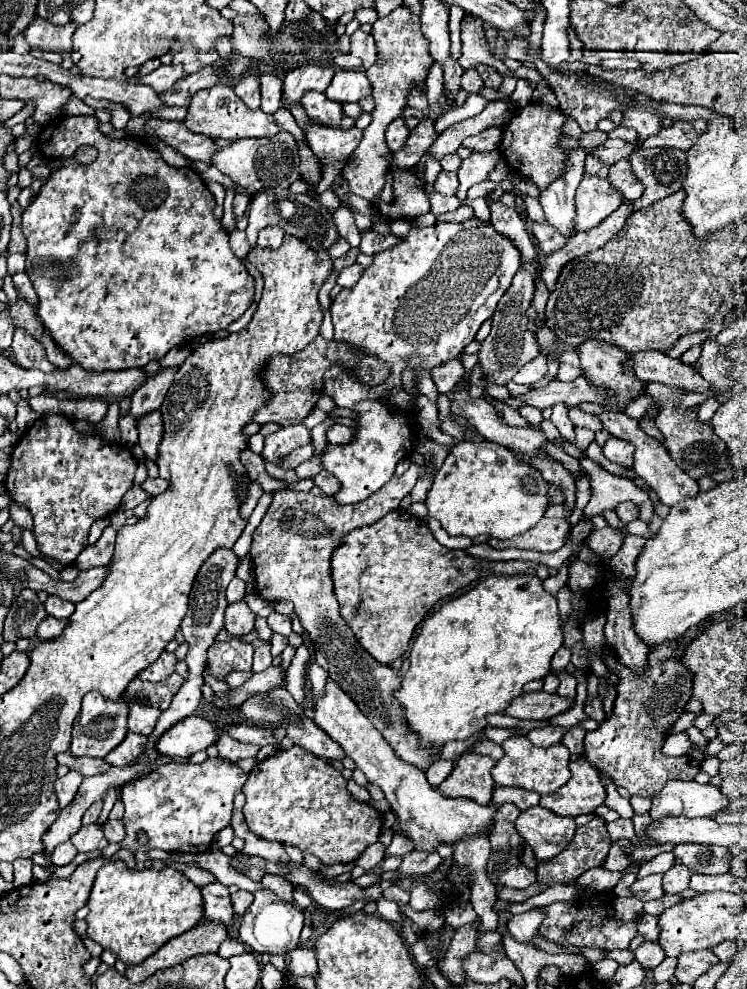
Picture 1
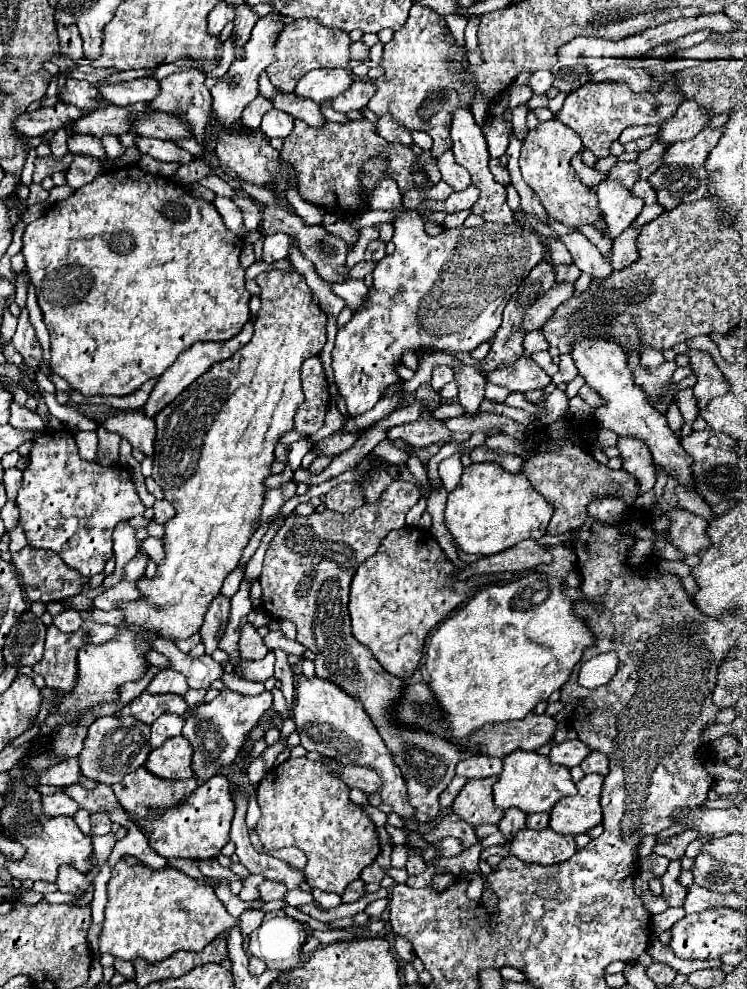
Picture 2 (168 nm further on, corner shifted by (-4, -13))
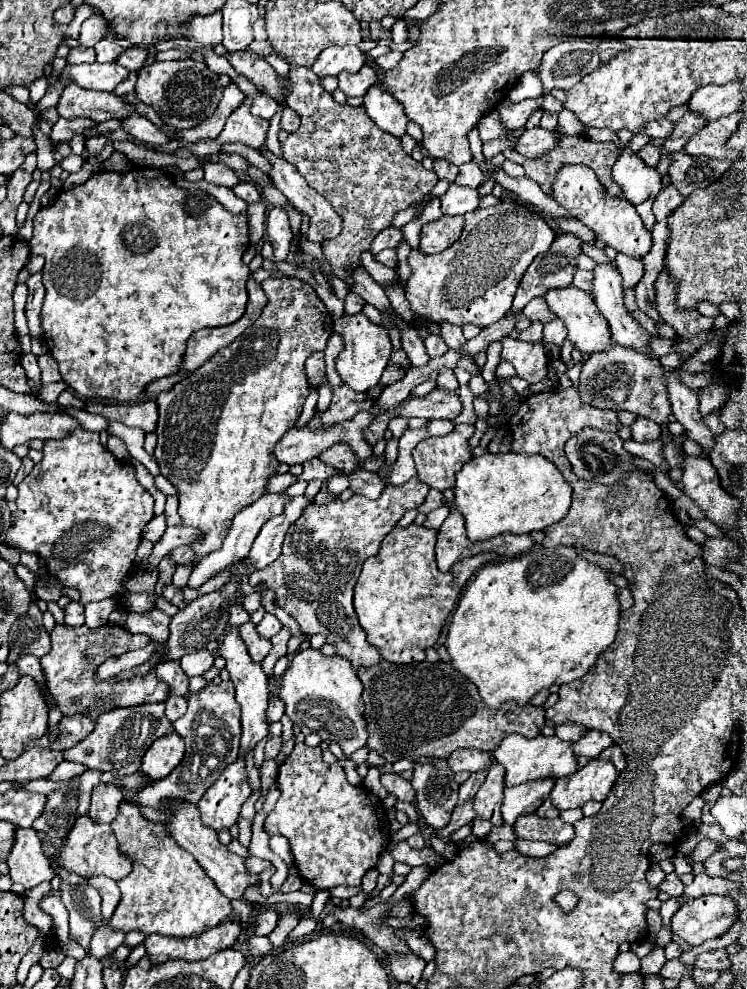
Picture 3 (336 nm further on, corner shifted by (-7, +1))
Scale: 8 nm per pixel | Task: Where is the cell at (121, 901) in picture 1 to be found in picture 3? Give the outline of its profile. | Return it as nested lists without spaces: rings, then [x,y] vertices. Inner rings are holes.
[[[122,804],[112,830],[120,842],[120,850],[132,854],[134,870],[118,882],[122,890],[122,900],[110,920],[114,930],[140,930],[144,934],[162,936],[200,936],[202,932],[214,928],[224,918],[230,916],[232,904],[220,894],[214,882],[200,870],[200,864],[172,842],[164,824],[146,820],[140,810],[132,804]]]

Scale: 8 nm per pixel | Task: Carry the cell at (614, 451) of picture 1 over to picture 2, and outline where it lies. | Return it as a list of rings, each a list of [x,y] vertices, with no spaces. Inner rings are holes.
[[[621,436],[617,442],[621,460],[623,460],[623,470],[629,472],[637,480],[639,496],[649,492],[655,486],[655,468],[653,468],[653,458],[649,456],[649,448],[635,438]]]

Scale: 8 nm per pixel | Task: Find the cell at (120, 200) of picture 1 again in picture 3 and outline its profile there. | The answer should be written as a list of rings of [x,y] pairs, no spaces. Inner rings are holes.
[[[136,168],[126,174],[118,172],[96,172],[90,176],[90,180],[82,186],[76,186],[68,192],[60,192],[56,196],[56,202],[48,208],[42,208],[34,216],[34,236],[30,240],[30,252],[32,254],[44,254],[44,286],[46,296],[40,312],[42,322],[42,338],[46,346],[50,348],[50,354],[56,358],[62,380],[80,396],[86,398],[110,398],[118,402],[132,402],[136,400],[150,382],[172,376],[180,370],[182,356],[186,350],[188,338],[202,328],[214,328],[214,326],[226,326],[236,322],[246,308],[246,280],[250,276],[248,266],[242,262],[242,254],[248,248],[248,214],[240,212],[228,212],[220,202],[216,202],[212,196],[202,194],[190,194],[186,190],[180,190],[174,186],[172,178],[164,176],[156,168]]]

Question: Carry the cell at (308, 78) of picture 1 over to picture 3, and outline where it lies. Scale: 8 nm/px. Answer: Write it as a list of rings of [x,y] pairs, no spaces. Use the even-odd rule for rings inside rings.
[[[332,46],[326,48],[316,64],[312,66],[312,72],[316,76],[338,76],[342,70],[346,72],[358,72],[366,62],[366,54],[360,52],[358,46]]]

